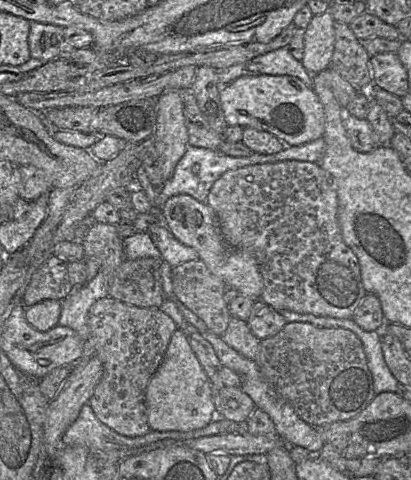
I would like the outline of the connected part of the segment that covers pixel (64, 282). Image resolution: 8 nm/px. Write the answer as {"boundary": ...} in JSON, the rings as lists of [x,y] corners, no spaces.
{"boundary":[[[55,256],[44,261],[32,274],[24,293],[22,302],[26,308],[48,299],[62,301],[69,295],[73,285],[68,278],[67,264]]]}

